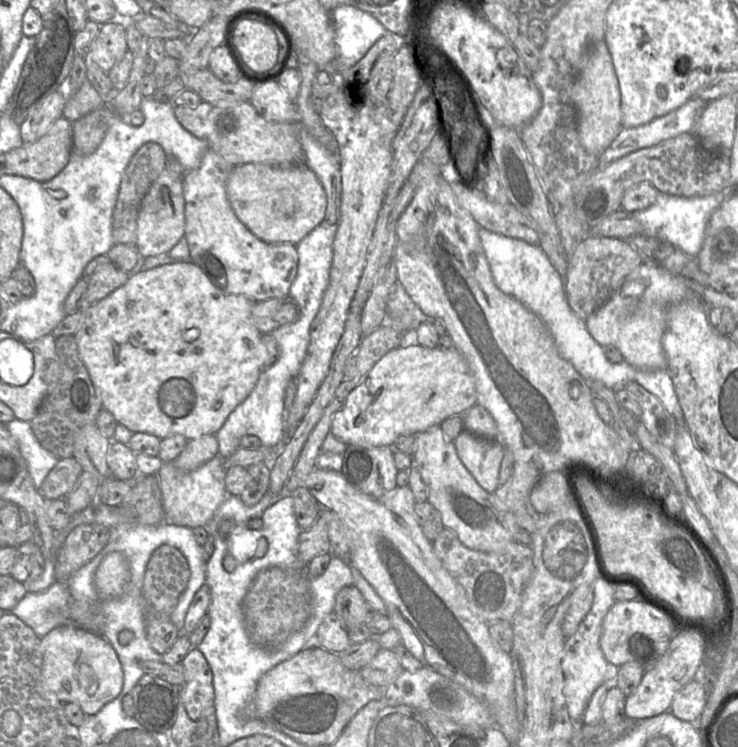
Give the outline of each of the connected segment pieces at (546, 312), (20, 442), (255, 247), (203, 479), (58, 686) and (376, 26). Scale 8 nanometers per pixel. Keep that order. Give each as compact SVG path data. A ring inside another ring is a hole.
M485 228L479 229L479 238L497 287L541 318L553 336L561 357L571 363L586 381L597 381L610 389L623 388L628 382L637 382L661 401L680 426L685 426L682 409L668 370L638 369L624 360L620 363L610 362L605 356L603 346L590 335L585 321L569 307L564 281L539 245Z
M15 418L5 426L16 440L19 451L26 461L33 484L39 489L45 477L58 463L59 458L40 444L33 433L30 422Z
M208 149L196 169L181 175L185 201L184 238L187 240L190 260L226 293L242 295L253 301L286 297L298 270L296 244L264 242L238 219L226 192L226 182L233 167L215 151Z
M220 456L192 471L181 471L173 462L163 463L157 475L165 514L164 522L191 529L206 526L228 495L225 487L226 471L224 460Z
M64 624L41 637L42 675L47 688L64 704L78 704L86 715L96 714L114 700L124 684L118 654L100 634L78 625Z
M340 5L332 12L335 28L336 56L330 64L334 73L346 73L385 34L386 28L371 14L350 5Z

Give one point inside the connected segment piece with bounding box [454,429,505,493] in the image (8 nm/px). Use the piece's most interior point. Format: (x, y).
(482, 458)

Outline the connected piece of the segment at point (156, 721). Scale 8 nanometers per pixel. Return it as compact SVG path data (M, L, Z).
M144 674L129 693L132 695L135 706L135 714L133 716L135 720L148 731L168 731L177 717L179 687L169 683L161 676Z

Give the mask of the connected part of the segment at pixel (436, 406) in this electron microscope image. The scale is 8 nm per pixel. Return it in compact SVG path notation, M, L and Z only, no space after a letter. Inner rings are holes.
M405 342L403 345L389 351L385 354L368 372L363 381L350 392L343 407L335 413L332 419L330 432L339 440L347 445L372 445L376 447L380 446L392 446L396 439L405 434L418 434L424 432L434 426L440 426L444 420L455 415L463 415L471 407L477 403L476 386L473 376L470 373L467 362L462 354L453 345L452 348L447 350L441 350L438 347L428 348L419 345L418 343Z

